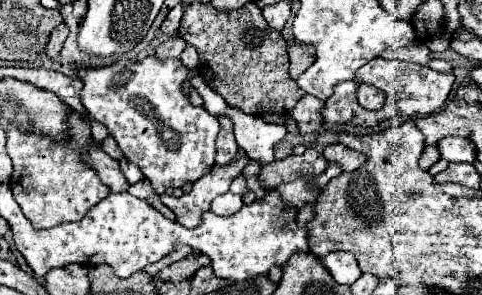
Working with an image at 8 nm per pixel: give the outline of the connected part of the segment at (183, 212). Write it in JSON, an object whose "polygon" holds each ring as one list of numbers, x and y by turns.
{"polygon":[[241,157,235,163,213,167,209,175,203,175,195,181,195,187,191,193,185,193,179,199,173,195,161,195,159,199,177,215,177,221,183,227,197,227,201,213,209,209,213,197,227,193,229,185,243,171,243,165,247,163,249,163,249,157]]}

